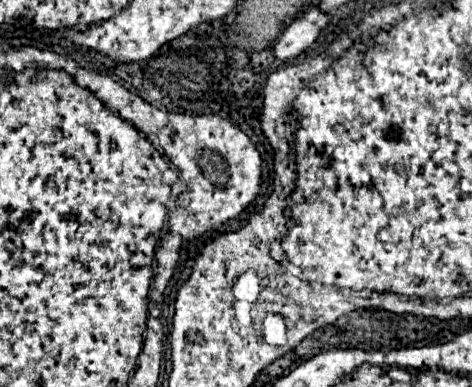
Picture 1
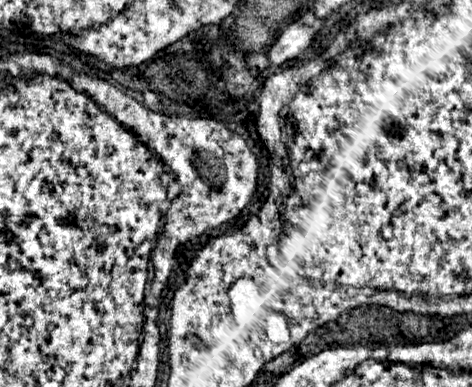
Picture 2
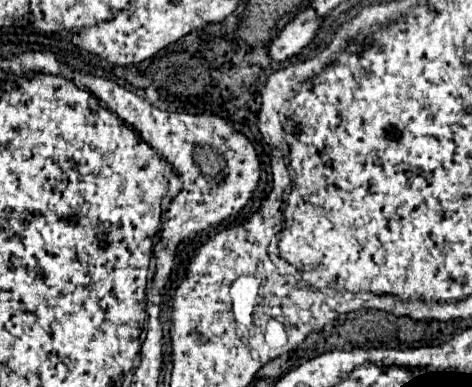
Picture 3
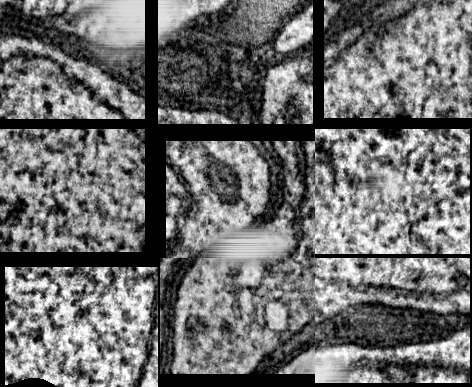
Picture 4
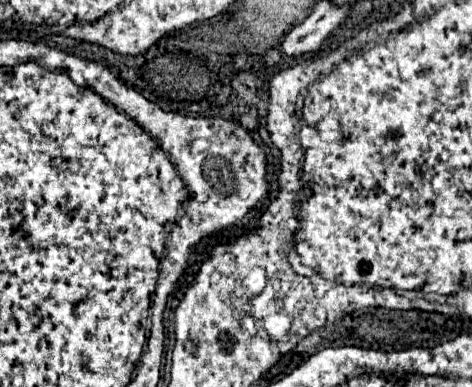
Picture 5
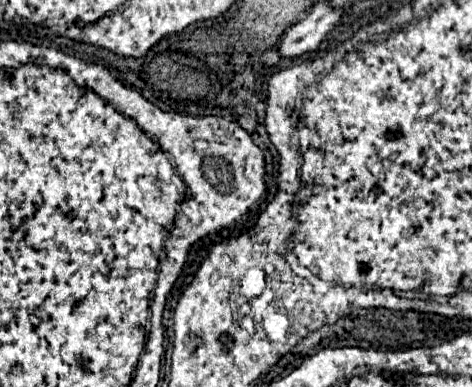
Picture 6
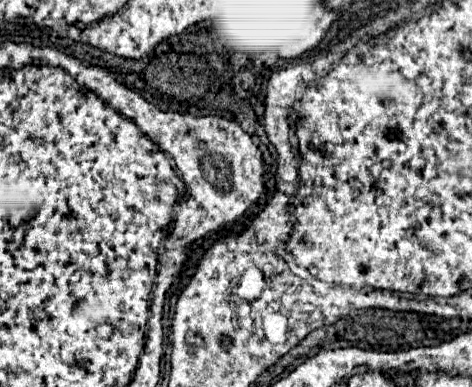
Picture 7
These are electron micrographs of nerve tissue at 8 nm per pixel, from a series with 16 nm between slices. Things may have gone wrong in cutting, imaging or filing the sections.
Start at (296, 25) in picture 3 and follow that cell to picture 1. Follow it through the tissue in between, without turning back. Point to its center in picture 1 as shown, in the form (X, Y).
(300, 35)

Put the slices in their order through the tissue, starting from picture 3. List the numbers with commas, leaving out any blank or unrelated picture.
3, 2, 1, 4, 7, 6, 5

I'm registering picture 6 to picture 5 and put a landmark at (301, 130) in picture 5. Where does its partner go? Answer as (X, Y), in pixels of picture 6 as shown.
(301, 130)

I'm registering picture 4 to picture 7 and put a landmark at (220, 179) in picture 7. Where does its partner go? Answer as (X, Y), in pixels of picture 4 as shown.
(228, 191)

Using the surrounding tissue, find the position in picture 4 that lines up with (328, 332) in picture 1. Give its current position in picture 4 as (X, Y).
(326, 328)

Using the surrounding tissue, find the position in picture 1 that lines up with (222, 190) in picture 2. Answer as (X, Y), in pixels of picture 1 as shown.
(225, 187)

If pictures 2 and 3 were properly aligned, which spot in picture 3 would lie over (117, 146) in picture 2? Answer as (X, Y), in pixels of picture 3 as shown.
(120, 143)

